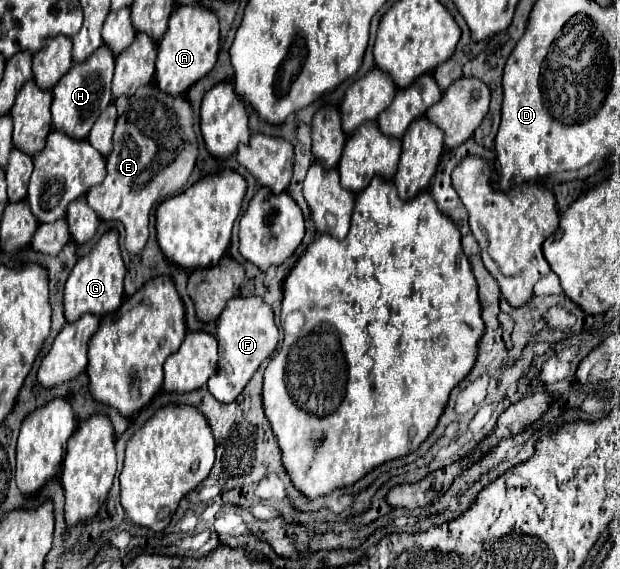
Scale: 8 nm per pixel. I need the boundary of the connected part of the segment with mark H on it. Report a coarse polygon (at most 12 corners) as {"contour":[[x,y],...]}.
{"contour":[[100,46],[52,88],[52,124],[84,140],[112,102]]}

